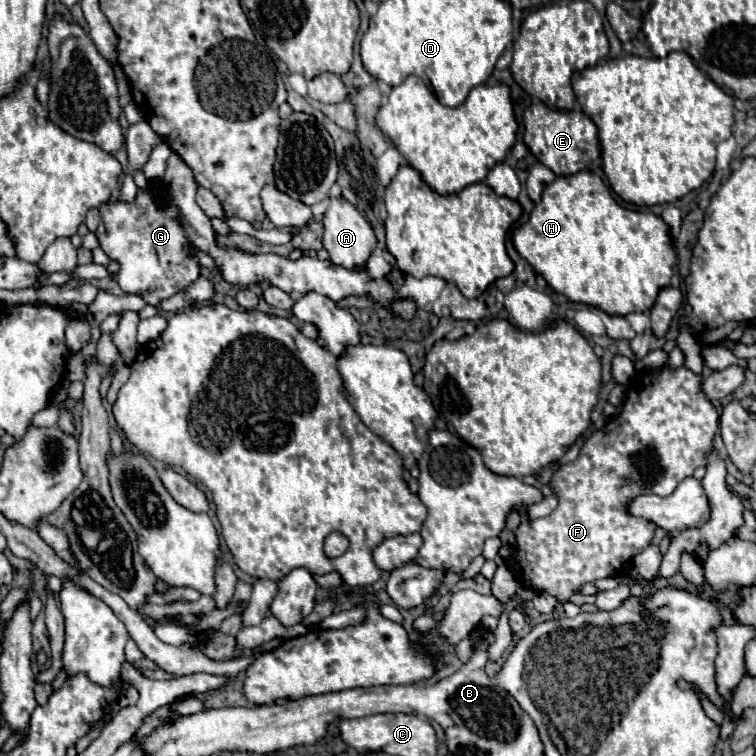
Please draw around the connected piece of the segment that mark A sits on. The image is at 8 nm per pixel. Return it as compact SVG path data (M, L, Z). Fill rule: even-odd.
M340 194L330 196L330 206L324 214L324 248L330 254L330 260L344 268L364 266L370 252L376 248L376 236L366 218Z

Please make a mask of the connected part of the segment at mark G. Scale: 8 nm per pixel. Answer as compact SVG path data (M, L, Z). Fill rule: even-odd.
M148 188L146 192L138 190L138 196L132 204L114 200L102 204L102 220L96 230L96 236L108 258L120 262L120 272L116 276L120 288L126 294L138 294L144 298L146 304L160 308L162 300L174 296L198 278L200 266L196 258L190 256L194 244L188 240L182 226L176 222L178 212L170 206L158 208L154 196L156 188Z

